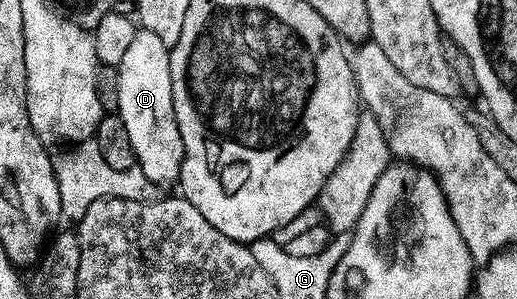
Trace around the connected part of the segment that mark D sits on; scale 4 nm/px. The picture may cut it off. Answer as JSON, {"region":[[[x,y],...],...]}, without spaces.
{"region":[[[139,28],[134,34],[124,59],[117,65],[118,111],[117,117],[128,131],[137,168],[142,170],[147,182],[170,185],[178,181],[184,159],[180,127],[172,107],[171,46],[161,42],[152,31]]]}

